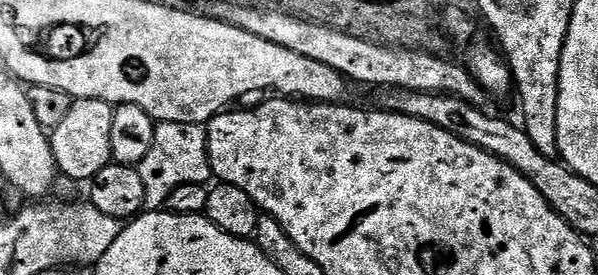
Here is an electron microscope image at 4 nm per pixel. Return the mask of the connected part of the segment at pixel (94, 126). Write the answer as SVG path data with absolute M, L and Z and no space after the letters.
M74 100L68 114L50 133L50 149L54 155L54 166L70 180L93 180L104 166L111 164L112 154L110 134L114 108L103 100Z

